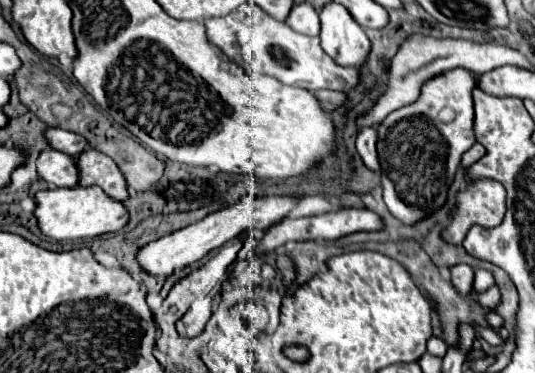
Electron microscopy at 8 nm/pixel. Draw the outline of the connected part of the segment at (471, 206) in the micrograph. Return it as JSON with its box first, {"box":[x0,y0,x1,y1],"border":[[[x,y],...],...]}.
{"box":[440,179,506,245],"border":[[[472,179],[456,195],[452,221],[440,233],[446,243],[458,245],[464,241],[472,225],[496,227],[506,213],[506,189],[494,179]]]}

